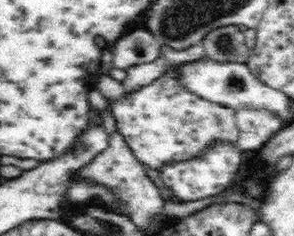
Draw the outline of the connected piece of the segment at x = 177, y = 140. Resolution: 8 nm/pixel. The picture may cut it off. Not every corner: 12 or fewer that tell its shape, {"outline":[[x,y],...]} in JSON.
{"outline":[[183,65],[93,111],[112,115],[160,175],[240,137],[237,110],[181,80]]}

